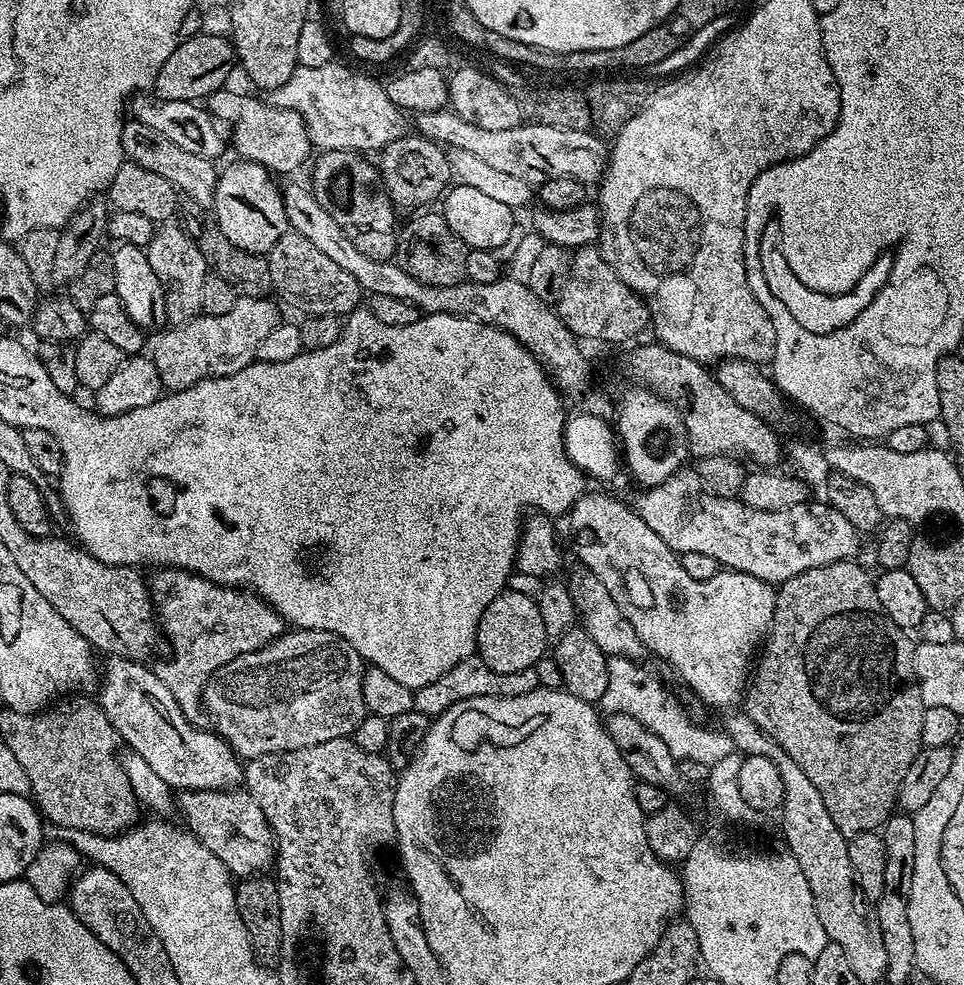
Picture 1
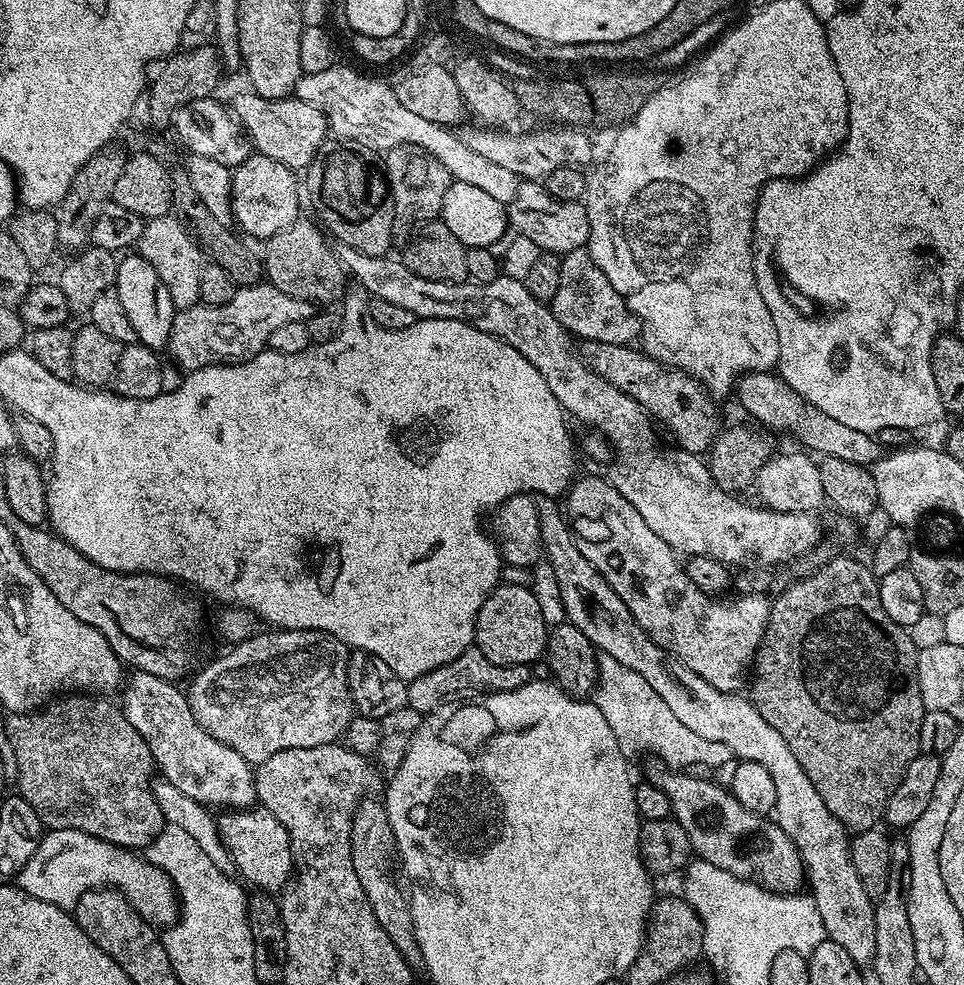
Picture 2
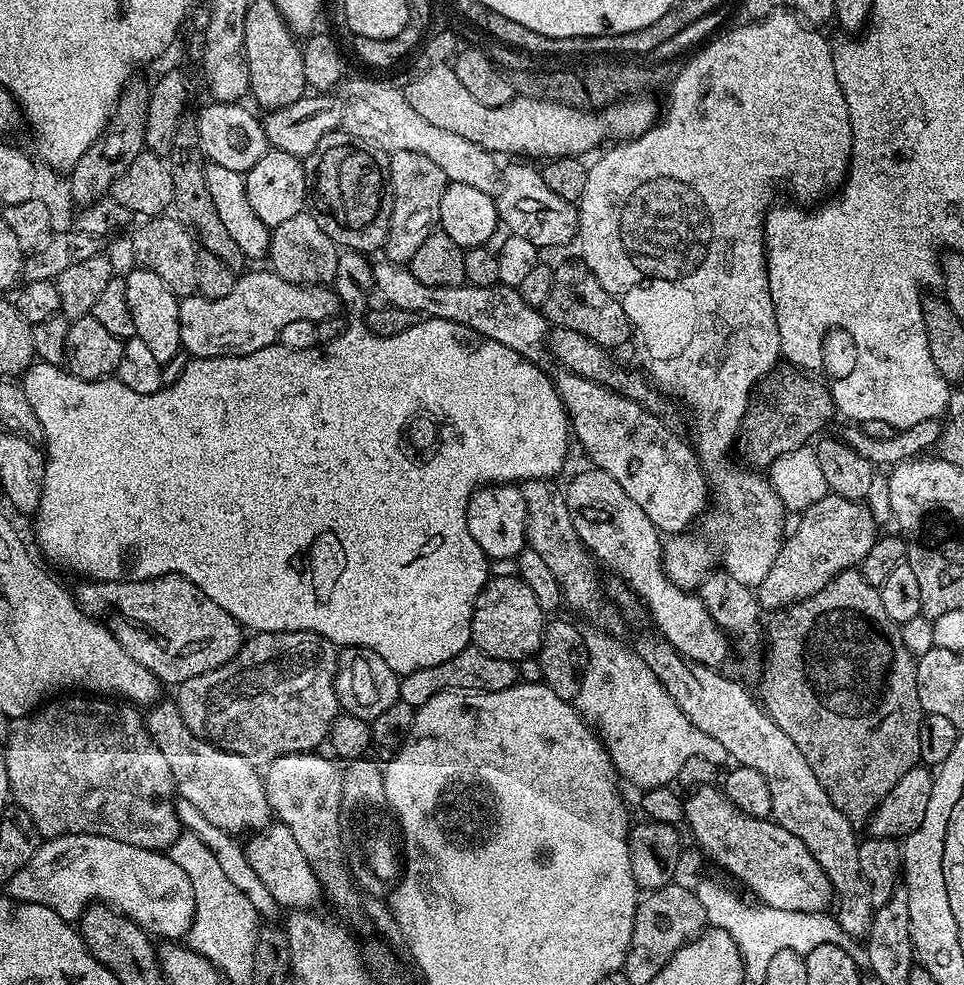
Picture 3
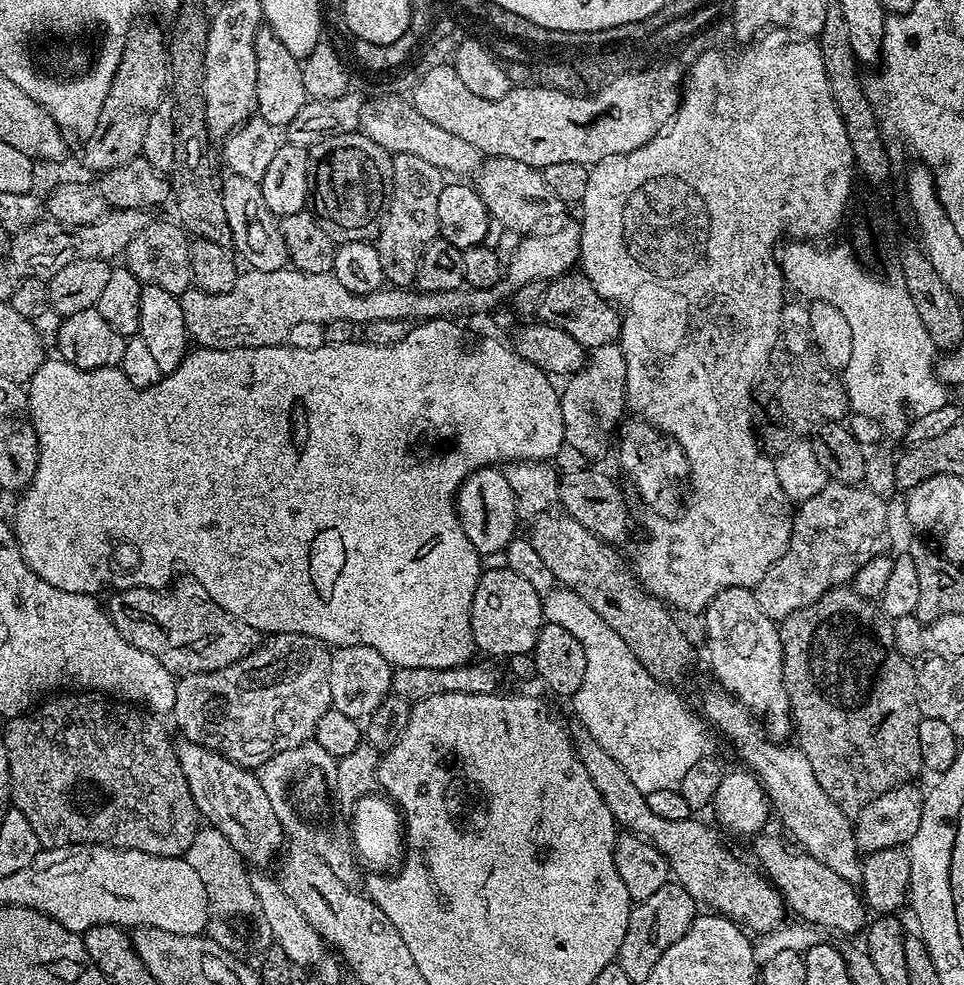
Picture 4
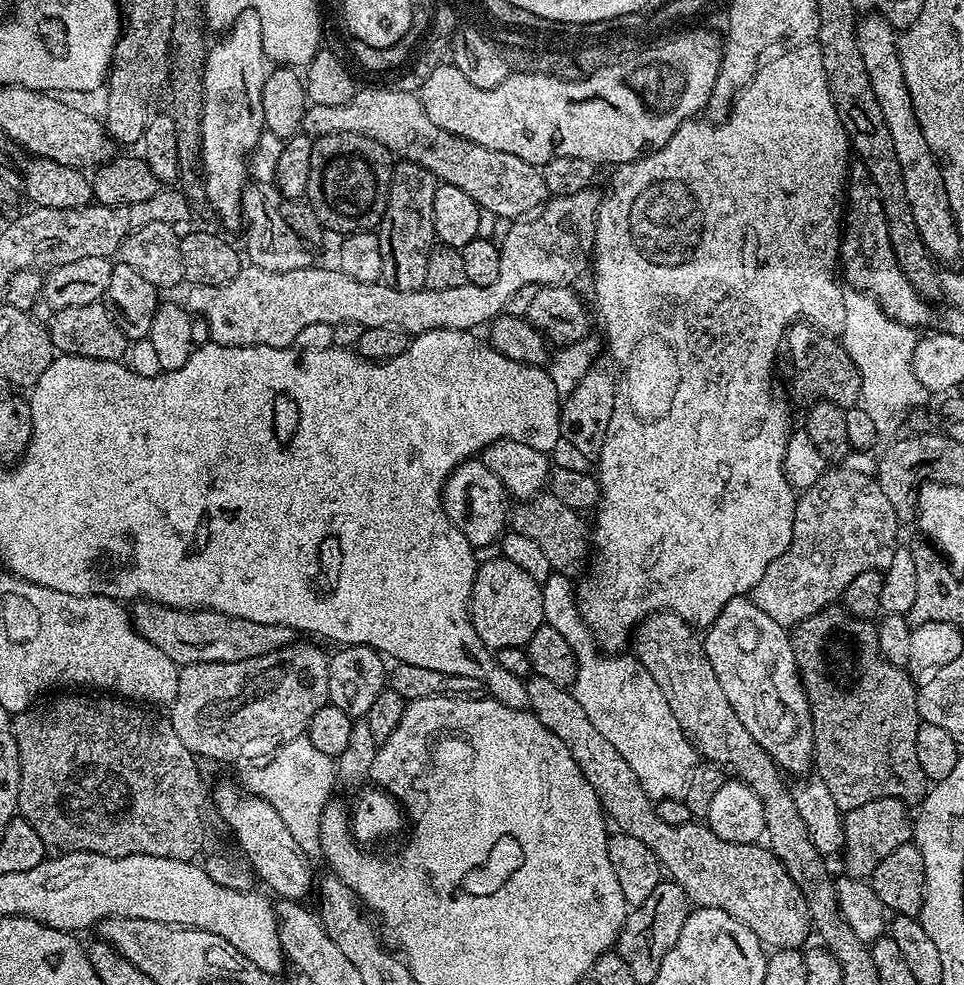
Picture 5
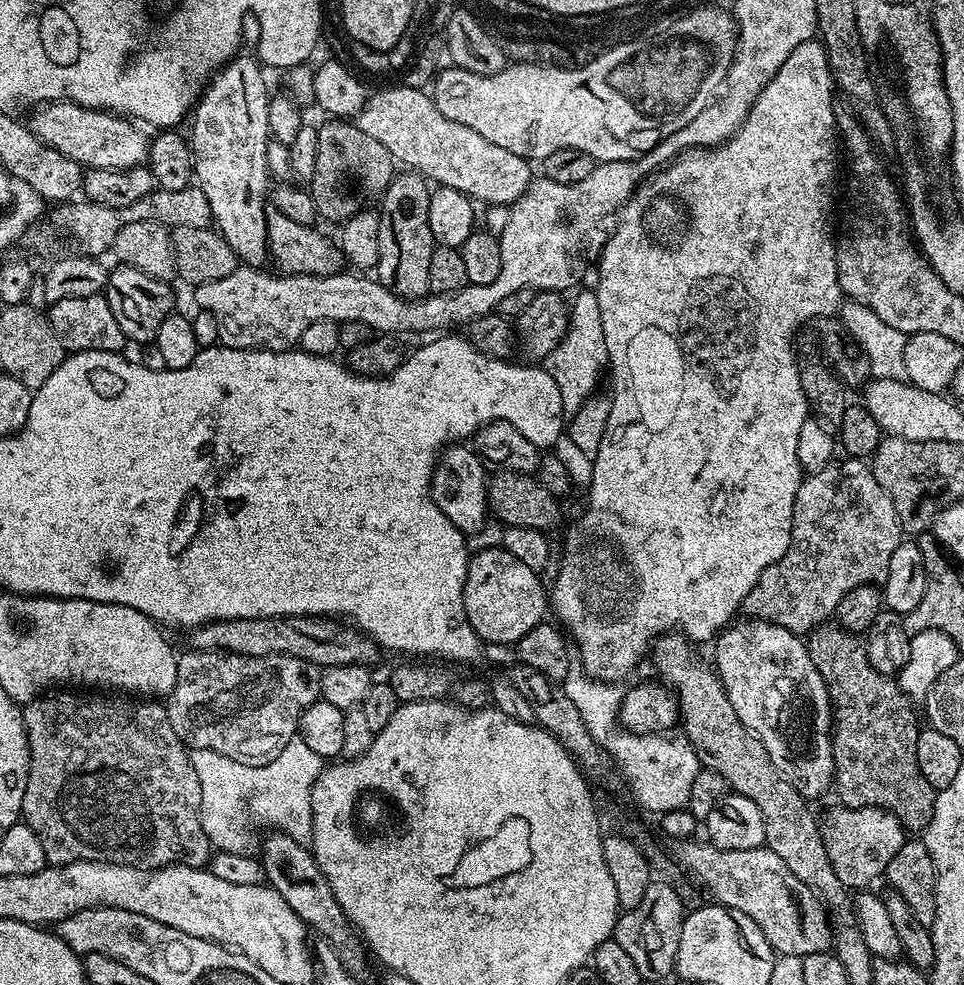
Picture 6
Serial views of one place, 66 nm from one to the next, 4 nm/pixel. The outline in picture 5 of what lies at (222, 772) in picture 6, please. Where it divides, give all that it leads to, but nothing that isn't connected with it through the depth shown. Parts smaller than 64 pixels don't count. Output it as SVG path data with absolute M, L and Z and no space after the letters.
M307 735L282 745L267 762L253 767L248 776L247 791L261 796L286 822L294 842L302 846L302 840L320 840L320 823L324 807L333 799L332 787L337 787L338 777L333 757L322 754L310 743Z

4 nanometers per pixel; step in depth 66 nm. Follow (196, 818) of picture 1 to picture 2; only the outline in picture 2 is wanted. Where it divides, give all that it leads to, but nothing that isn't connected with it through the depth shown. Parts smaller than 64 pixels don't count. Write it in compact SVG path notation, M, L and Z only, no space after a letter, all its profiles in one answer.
M259 806L228 810L221 816L224 817L218 820L220 837L234 862L239 879L249 880L253 889L269 894L279 893L289 883L294 872L286 826L282 826L282 822L278 822L270 810Z

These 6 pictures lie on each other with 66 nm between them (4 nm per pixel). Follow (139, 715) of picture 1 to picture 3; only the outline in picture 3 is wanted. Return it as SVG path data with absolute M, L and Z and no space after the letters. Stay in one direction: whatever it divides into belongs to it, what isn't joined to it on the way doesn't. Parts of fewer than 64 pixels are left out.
M157 702L147 709L146 723L158 750L162 750L170 765L172 783L179 799L191 802L205 816L206 822L214 822L218 830L248 834L263 829L269 823L270 809L261 769L253 761L242 758L242 754L227 752L217 744L195 736L175 703L164 703Z

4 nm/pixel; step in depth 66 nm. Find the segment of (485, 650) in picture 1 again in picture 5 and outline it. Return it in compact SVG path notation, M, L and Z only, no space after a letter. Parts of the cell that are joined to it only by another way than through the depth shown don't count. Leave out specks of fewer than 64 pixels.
M499 554L493 556L493 560L488 560L485 564L483 561L476 569L470 601L470 619L478 638L482 638L482 642L489 650L502 646L522 648L530 642L534 630L538 630L545 624L542 614L542 584L541 581L530 578L530 574L526 574L526 570L514 566L514 562L510 562L506 557Z

